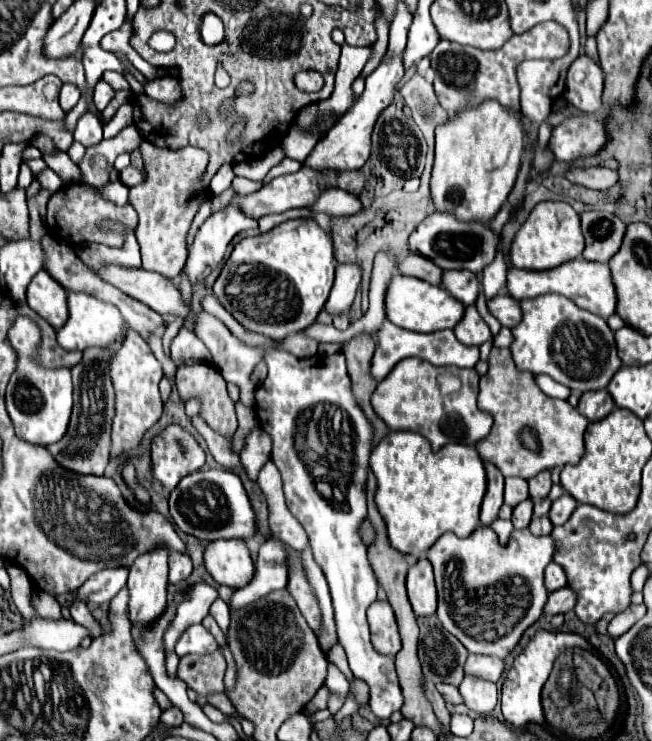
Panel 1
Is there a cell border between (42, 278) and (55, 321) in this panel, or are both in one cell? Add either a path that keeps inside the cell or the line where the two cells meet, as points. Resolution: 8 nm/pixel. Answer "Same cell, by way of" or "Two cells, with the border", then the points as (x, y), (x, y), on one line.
Same cell, by way of (48, 299)

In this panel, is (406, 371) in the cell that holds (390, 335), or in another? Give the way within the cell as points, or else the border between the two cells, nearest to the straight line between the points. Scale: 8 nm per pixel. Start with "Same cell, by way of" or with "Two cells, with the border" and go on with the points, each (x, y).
Two cells, with the border (377, 382), (383, 381), (400, 361), (410, 357), (417, 357), (435, 366), (474, 368)

